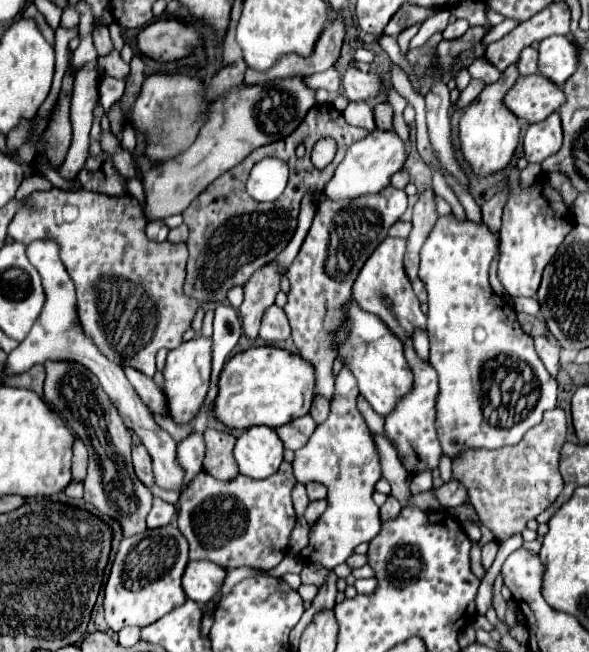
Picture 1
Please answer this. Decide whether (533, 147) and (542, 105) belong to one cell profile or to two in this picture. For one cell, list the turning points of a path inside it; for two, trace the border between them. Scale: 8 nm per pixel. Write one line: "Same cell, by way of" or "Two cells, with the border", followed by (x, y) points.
Two cells, with the border (526, 125), (541, 122), (542, 120), (545, 120), (550, 114), (559, 111)

